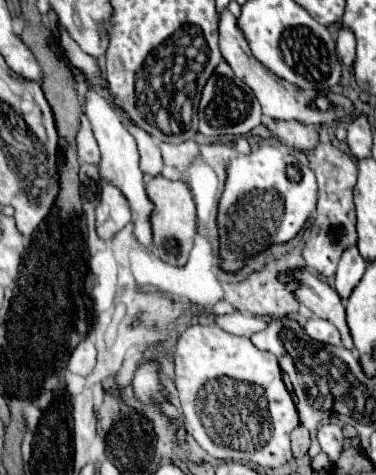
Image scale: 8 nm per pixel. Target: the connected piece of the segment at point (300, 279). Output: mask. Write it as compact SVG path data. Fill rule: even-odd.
M295 267L279 273L279 281L283 281L287 291L291 291L301 305L309 307L317 317L331 321L339 329L343 345L347 349L353 349L353 341L345 321L345 307L333 287L329 287L319 279L319 275L311 273L305 267Z

